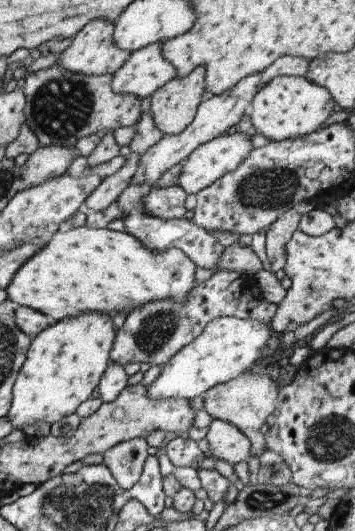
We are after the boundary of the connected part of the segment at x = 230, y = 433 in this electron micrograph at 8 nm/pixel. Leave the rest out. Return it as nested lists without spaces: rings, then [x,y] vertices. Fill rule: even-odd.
[[[213,419],[206,435],[209,449],[205,457],[225,460],[234,465],[241,461],[249,461],[251,443],[241,429],[221,419]]]

